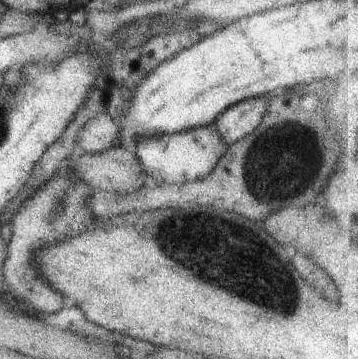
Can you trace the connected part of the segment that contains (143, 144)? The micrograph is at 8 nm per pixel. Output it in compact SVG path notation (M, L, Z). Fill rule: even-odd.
M212 123L172 134L140 137L133 149L154 184L166 182L181 185L208 176L225 155L228 147Z

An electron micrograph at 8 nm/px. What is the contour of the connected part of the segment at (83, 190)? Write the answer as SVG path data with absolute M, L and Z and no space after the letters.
M68 160L46 182L43 182L11 215L13 225L11 241L7 248L7 259L3 264L4 291L10 289L20 300L32 304L34 310L50 314L58 312L64 304L63 294L56 290L41 275L35 263L35 253L43 247L63 243L82 234L96 220L87 199L94 188L90 188L82 179L75 177L68 167Z

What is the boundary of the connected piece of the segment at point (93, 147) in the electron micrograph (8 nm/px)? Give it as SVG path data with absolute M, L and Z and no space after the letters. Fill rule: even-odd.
M99 114L91 118L78 133L77 150L103 153L119 146L119 122L110 115Z

